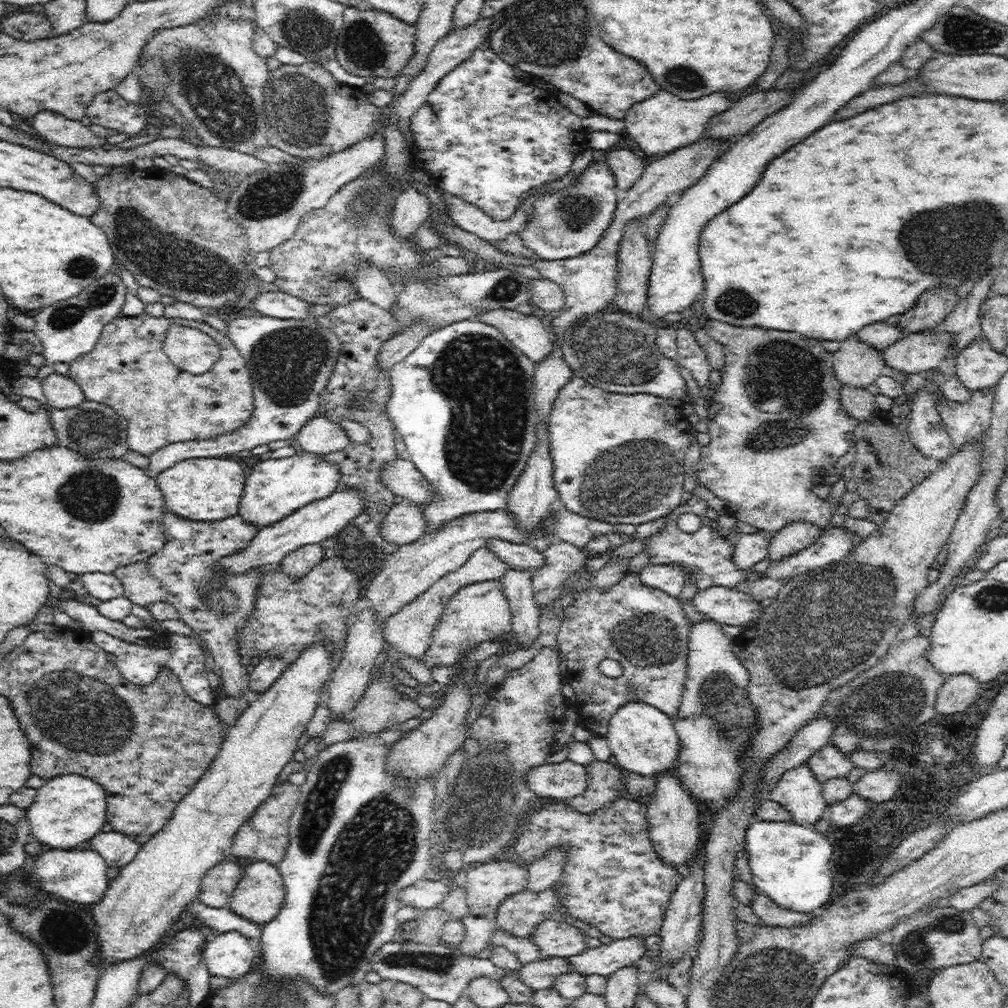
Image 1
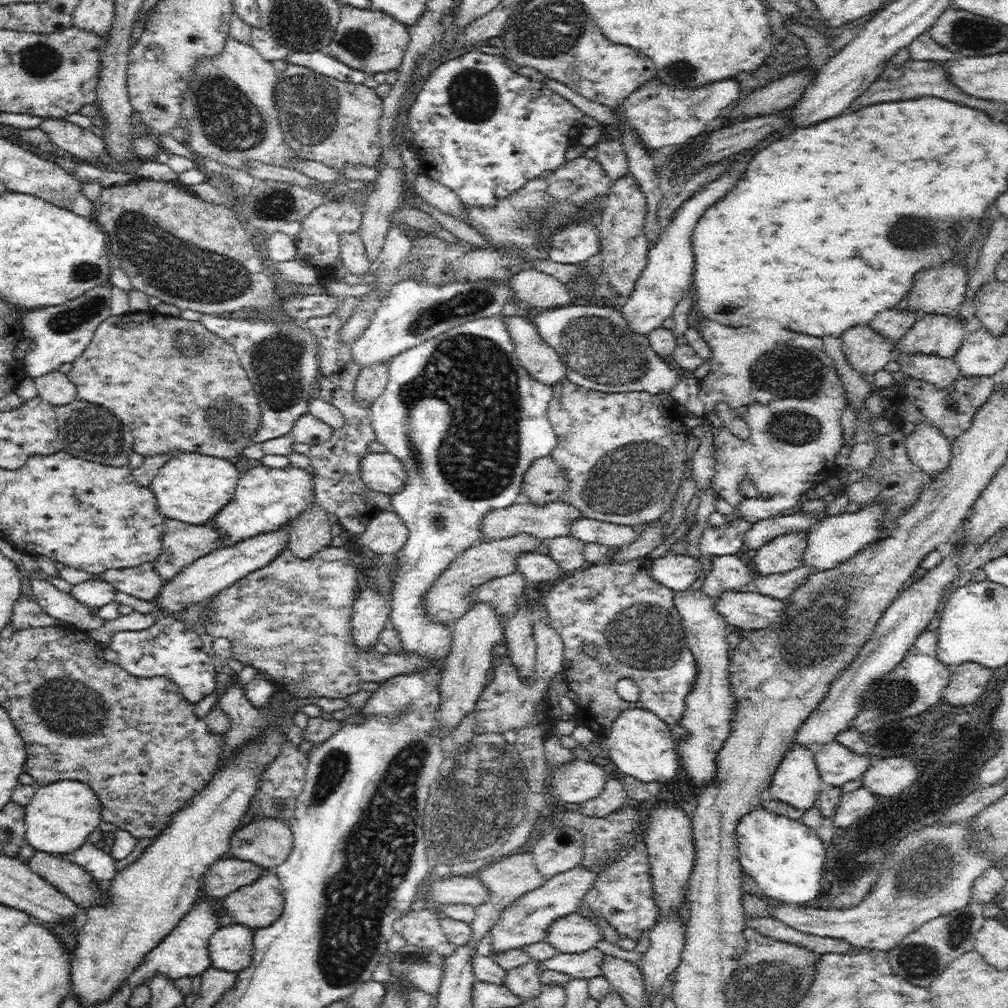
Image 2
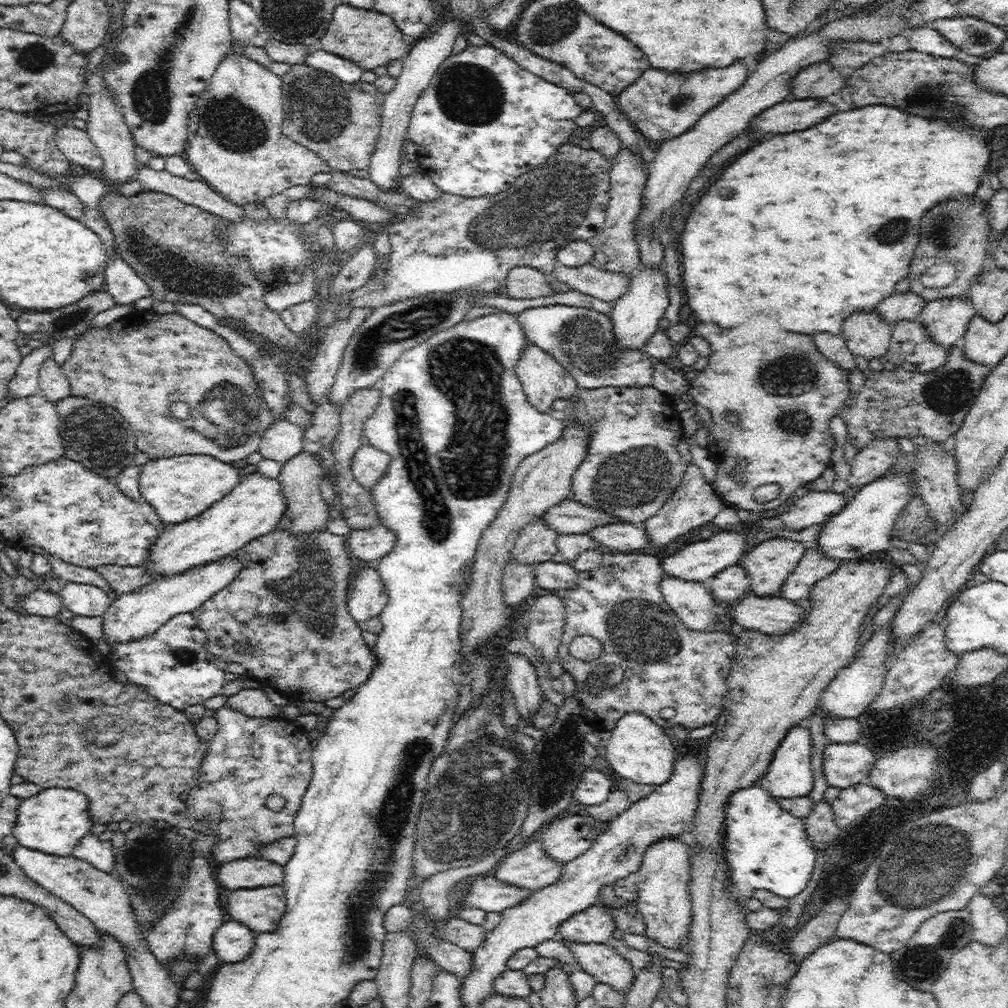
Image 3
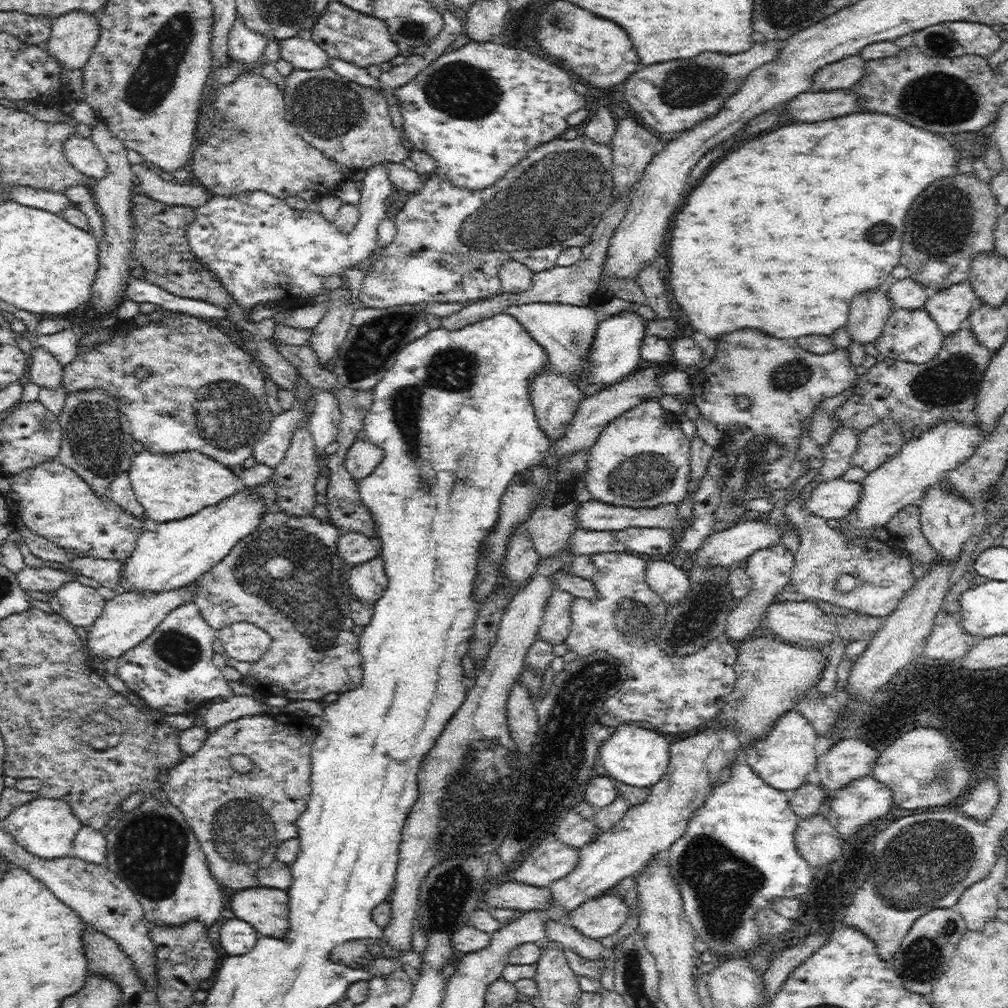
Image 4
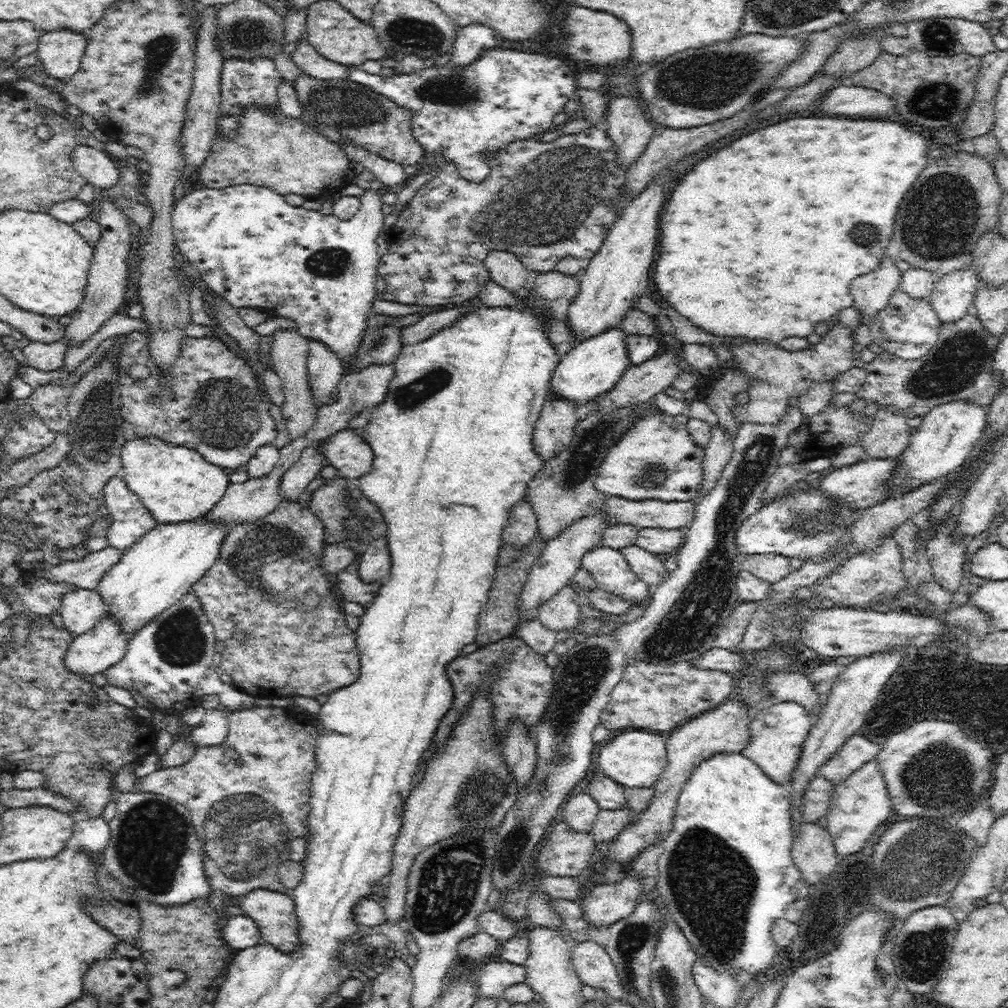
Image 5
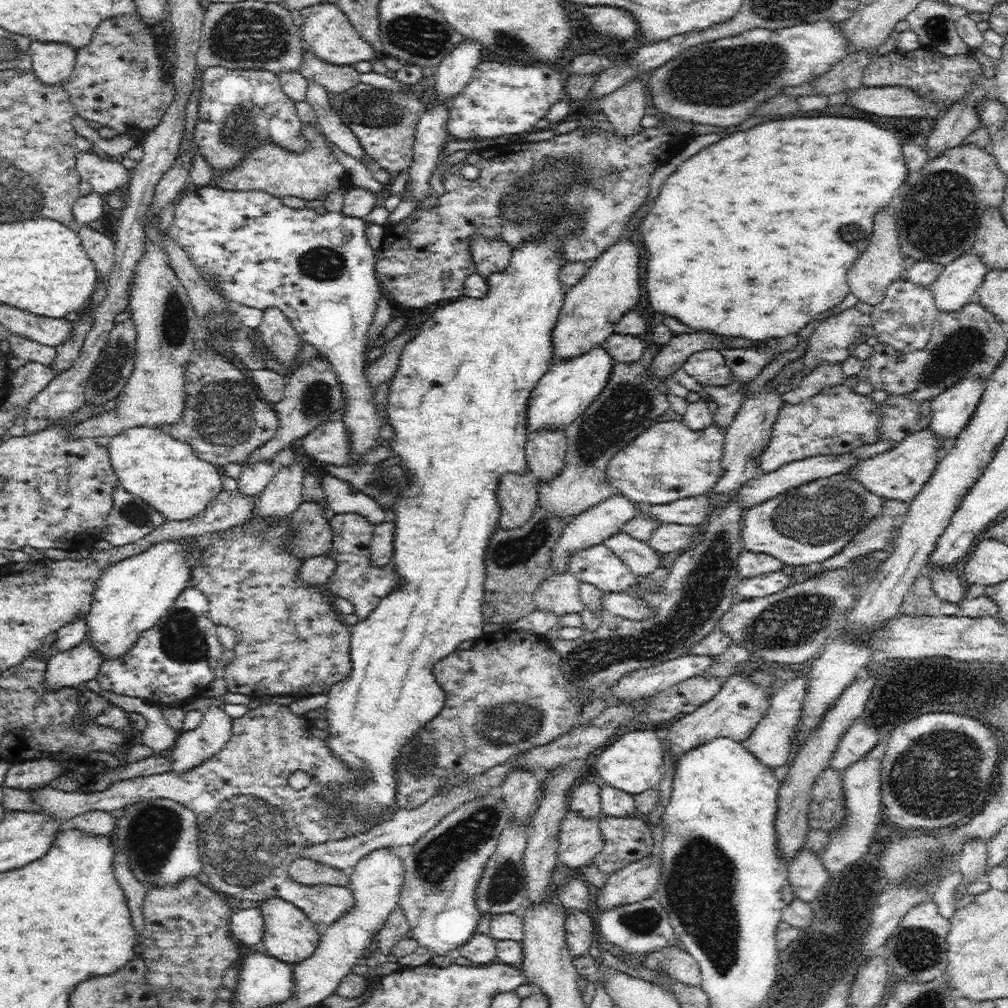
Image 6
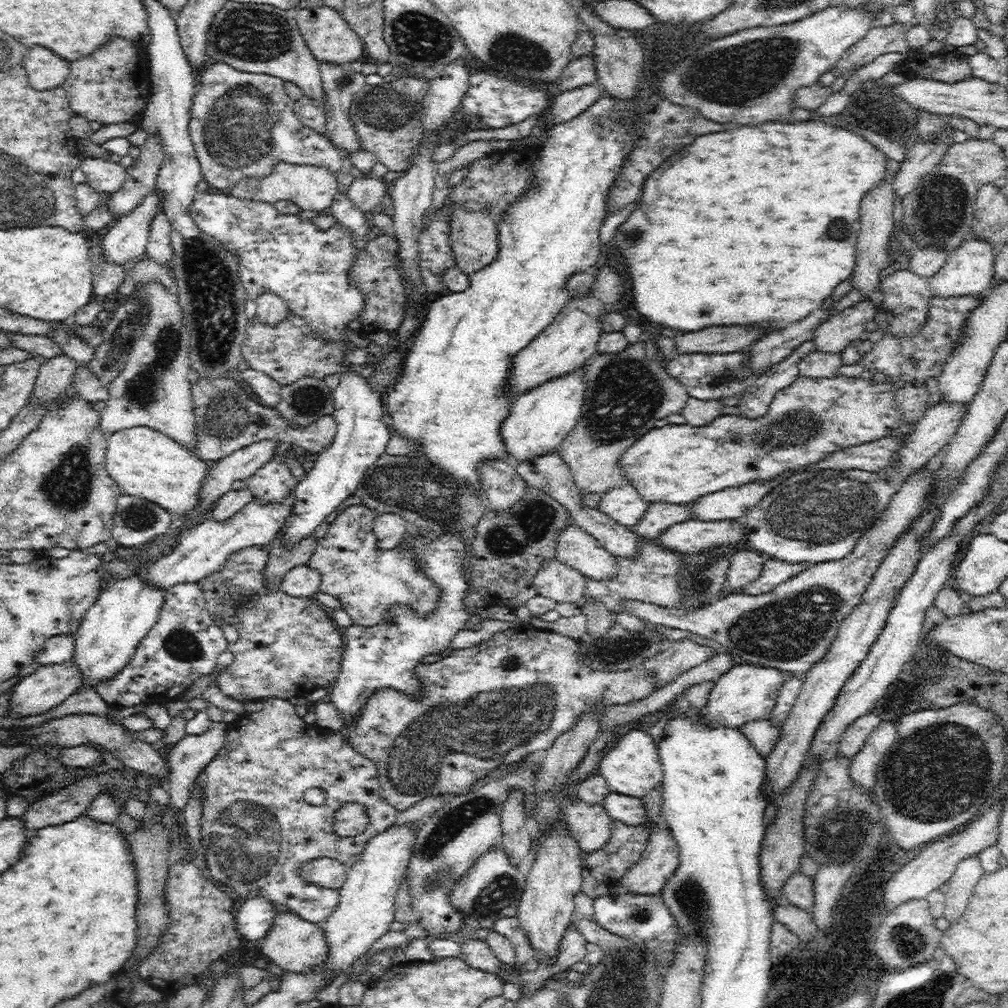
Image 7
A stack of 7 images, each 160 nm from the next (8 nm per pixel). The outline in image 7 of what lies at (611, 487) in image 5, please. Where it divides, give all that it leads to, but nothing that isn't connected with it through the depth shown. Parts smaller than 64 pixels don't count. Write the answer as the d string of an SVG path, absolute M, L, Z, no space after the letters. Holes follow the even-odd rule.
M799 375L790 386L779 390L770 404L768 413L760 418L722 414L705 426L672 424L653 428L640 441L630 446L620 458L620 467L641 497L648 503L666 502L689 504L697 498L727 488L747 485L749 482L770 481L788 472L802 471L828 458L830 453L848 447L873 442L894 434L904 424L896 409L896 390L888 381L852 378L844 375L832 378L808 378Z

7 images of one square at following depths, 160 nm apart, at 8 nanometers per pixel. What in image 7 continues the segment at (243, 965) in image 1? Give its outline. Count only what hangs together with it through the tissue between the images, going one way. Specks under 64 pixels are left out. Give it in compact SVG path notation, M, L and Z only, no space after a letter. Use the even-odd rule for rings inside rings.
M247 898L236 914L237 932L248 941L261 942L271 929L276 914L278 910L268 898Z

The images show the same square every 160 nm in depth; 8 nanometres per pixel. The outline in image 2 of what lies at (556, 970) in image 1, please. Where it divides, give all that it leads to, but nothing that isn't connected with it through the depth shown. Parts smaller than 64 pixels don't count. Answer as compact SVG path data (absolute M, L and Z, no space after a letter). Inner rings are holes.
M532 959L526 964L508 970L504 985L519 997L536 998L543 985L540 981L542 971L541 962Z

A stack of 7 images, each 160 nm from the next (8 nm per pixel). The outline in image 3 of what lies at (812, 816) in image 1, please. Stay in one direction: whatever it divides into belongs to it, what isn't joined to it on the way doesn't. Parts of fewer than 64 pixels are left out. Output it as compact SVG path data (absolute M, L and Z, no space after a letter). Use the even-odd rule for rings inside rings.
M798 724L788 730L784 740L776 749L772 762L768 764L766 774L760 778L759 786L766 790L770 795L777 798L794 798L808 796L814 786L812 777L812 736L808 729L808 724Z

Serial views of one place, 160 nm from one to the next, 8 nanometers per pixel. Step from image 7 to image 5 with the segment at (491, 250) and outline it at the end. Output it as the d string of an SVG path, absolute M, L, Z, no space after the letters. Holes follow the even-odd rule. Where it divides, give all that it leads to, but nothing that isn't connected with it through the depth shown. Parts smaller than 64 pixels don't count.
M492 250L485 258L484 266L488 269L491 280L510 292L525 290L530 285L532 274L515 254Z

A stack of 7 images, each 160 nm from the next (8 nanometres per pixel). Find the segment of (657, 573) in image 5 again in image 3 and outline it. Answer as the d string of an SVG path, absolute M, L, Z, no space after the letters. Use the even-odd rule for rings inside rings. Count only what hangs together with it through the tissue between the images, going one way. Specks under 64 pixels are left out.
M665 574L660 582L660 592L690 630L712 631L716 622L722 619L714 611L718 600L711 591L706 591L701 582L685 581Z

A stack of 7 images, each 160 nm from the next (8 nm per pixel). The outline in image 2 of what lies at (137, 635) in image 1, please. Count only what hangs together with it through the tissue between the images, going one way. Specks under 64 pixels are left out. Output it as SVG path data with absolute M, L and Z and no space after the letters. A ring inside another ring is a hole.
M30 576L33 598L44 609L46 614L56 619L67 621L83 631L96 630L104 626L104 619L100 619L97 611L79 603L70 593L54 587L49 581Z

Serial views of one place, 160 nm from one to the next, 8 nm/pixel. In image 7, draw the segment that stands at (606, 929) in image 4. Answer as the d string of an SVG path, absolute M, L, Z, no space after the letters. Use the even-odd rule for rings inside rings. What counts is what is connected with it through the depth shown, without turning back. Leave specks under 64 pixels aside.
M664 824L651 825L649 841L640 860L622 878L622 890L640 895L659 895L679 862L676 839Z

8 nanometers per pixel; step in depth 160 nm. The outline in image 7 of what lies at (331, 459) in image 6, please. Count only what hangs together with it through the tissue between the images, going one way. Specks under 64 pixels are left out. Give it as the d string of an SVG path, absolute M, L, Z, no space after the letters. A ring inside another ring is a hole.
M226 375L217 379L198 377L191 381L191 391L198 435L195 453L207 463L220 461L235 450L260 441L295 443L307 452L318 454L324 452L336 437L337 423L332 415L317 418L316 422L306 427L294 427L294 423L288 423L277 408L258 404L238 381Z

